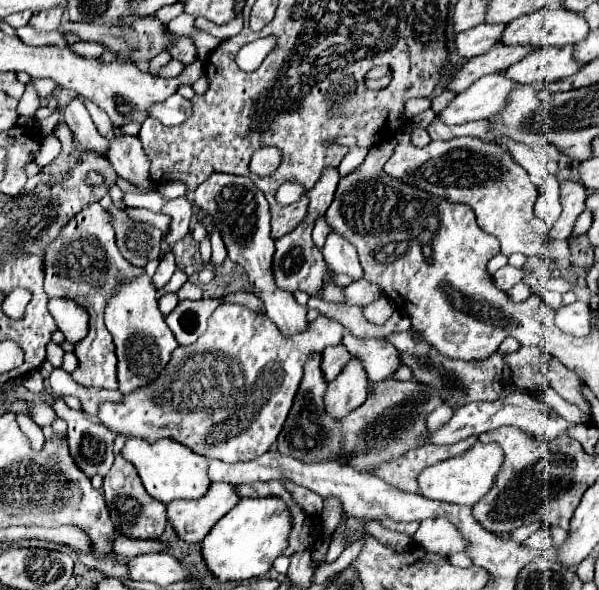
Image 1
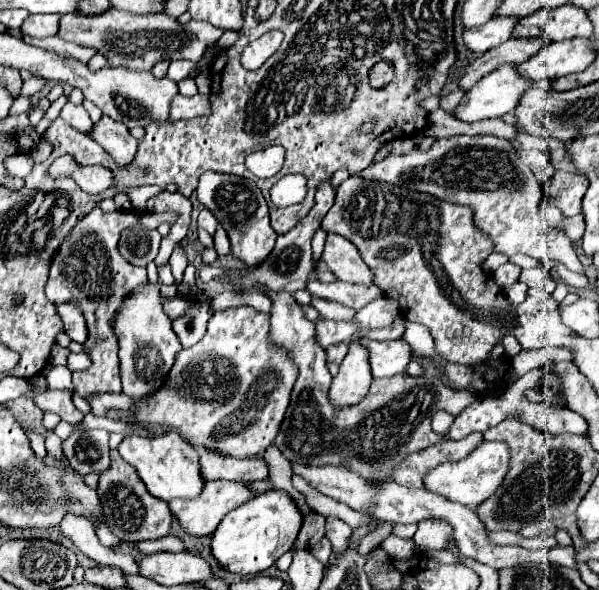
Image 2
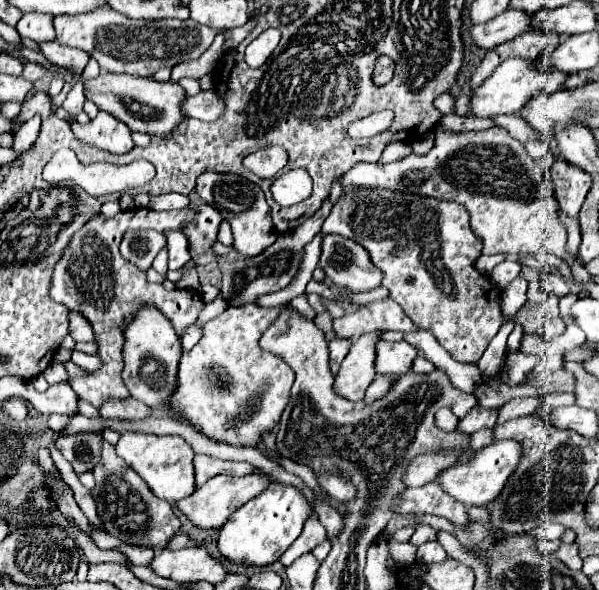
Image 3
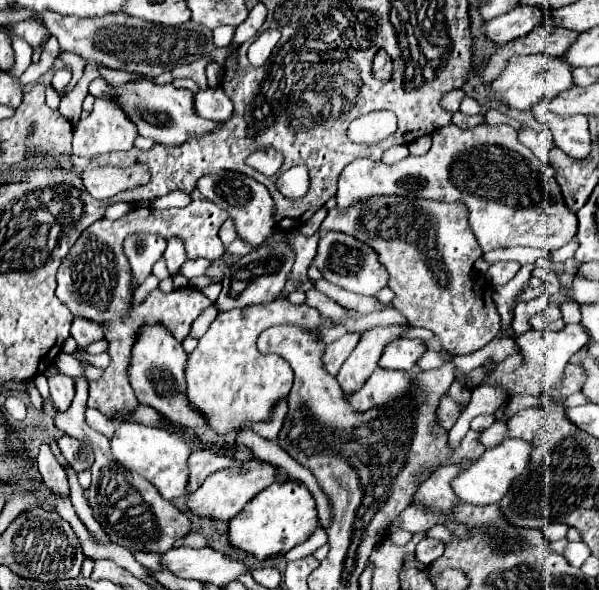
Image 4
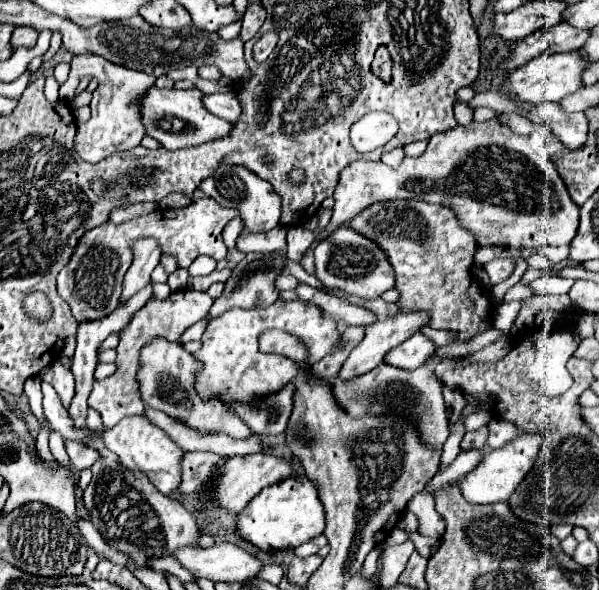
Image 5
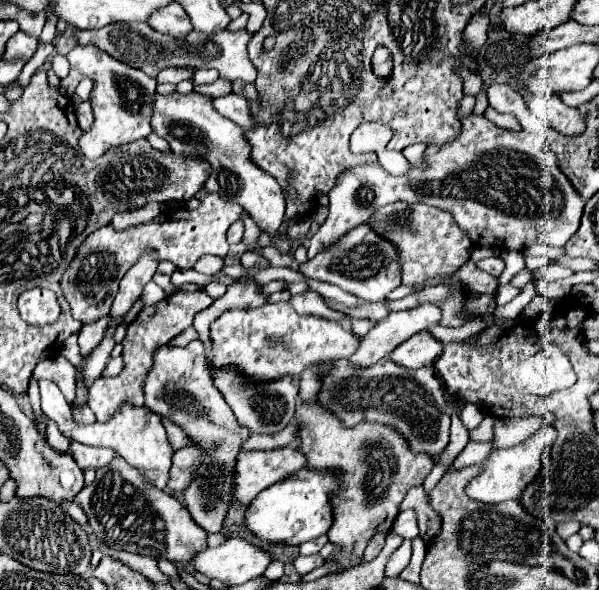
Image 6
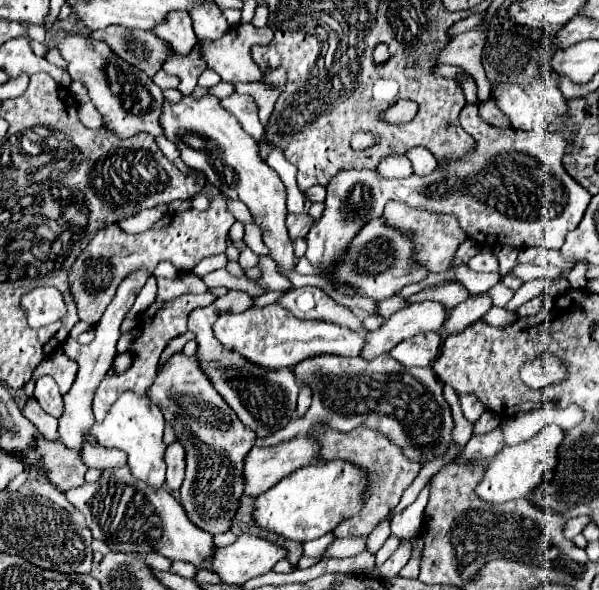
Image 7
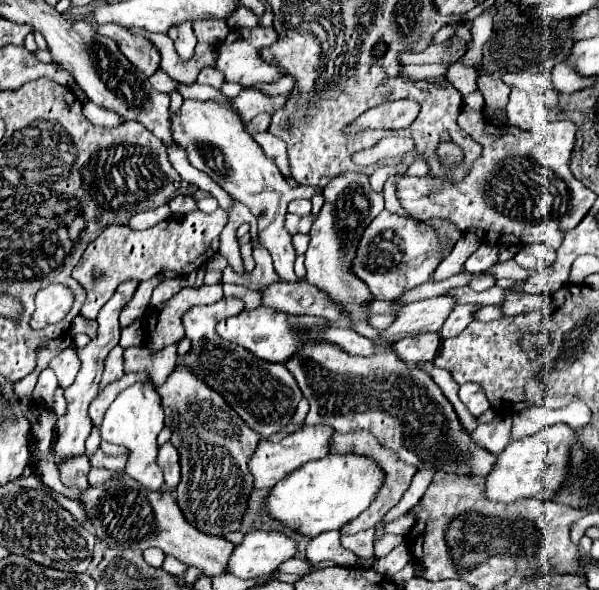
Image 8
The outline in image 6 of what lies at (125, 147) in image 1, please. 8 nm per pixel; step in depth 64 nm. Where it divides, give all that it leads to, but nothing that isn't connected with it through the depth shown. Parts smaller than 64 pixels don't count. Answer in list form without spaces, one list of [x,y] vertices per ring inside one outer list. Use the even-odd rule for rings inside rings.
[[[76,44],[66,56],[70,62],[68,76],[84,76],[94,82],[90,92],[90,104],[94,110],[94,126],[84,132],[80,138],[80,146],[86,158],[102,156],[110,146],[122,146],[134,142],[138,138],[146,138],[152,132],[152,102],[156,100],[156,80],[146,76],[142,70],[130,68],[128,64],[96,50],[96,46],[80,46]]]

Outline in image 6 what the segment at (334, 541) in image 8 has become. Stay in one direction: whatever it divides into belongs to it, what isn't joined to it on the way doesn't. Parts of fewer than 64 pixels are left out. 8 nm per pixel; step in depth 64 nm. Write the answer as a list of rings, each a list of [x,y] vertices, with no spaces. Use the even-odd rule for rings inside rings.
[[[320,536],[320,538],[316,538],[316,540],[304,542],[304,544],[300,544],[300,554],[316,554],[316,552],[322,550],[322,546],[324,546],[326,542],[328,542],[326,536]]]

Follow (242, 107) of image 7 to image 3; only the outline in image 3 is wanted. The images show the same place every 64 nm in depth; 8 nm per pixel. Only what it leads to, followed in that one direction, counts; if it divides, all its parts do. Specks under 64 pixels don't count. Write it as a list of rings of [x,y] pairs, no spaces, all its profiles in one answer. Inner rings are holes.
[[[202,90],[200,94],[184,100],[182,112],[188,118],[196,118],[202,122],[214,122],[224,112],[224,102],[214,90]]]

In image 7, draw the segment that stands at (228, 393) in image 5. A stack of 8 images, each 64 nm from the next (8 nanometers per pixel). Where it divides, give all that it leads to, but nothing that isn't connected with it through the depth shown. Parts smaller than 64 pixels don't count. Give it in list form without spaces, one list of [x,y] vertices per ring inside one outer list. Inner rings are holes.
[[[278,304],[248,308],[240,314],[222,314],[214,324],[214,336],[226,348],[238,350],[264,368],[292,368],[300,360],[316,354],[360,356],[360,350],[364,348],[364,338],[358,332],[322,320],[298,320]]]

